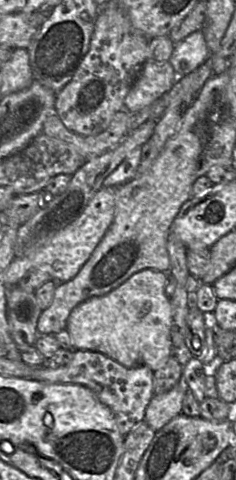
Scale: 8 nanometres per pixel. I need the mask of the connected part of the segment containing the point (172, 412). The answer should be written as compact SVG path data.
M182 377L170 391L151 398L145 410L144 421L154 432L182 413L182 403L187 390L189 389Z

